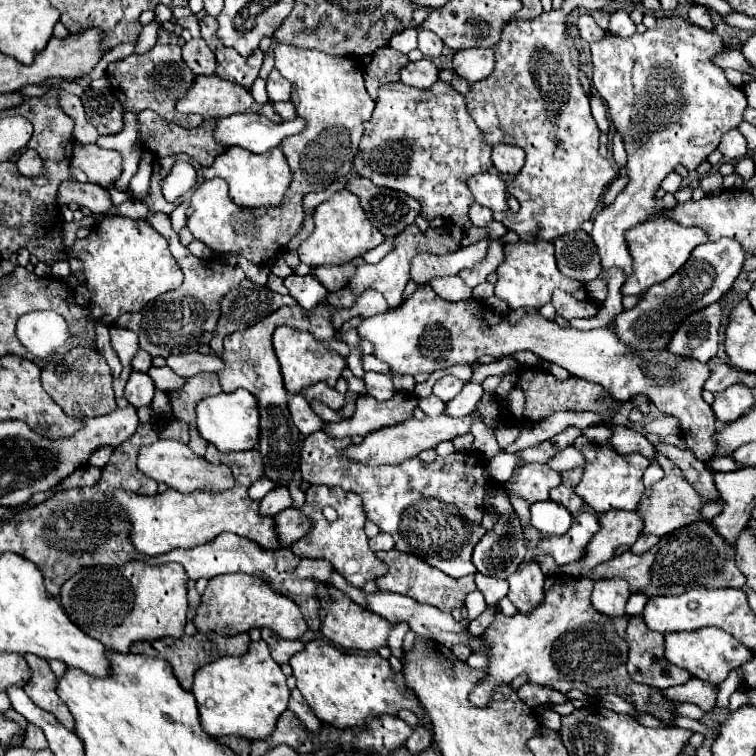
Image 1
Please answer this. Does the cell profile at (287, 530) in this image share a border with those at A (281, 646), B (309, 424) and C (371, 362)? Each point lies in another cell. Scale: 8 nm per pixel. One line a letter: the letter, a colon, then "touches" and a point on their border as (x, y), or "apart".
A: apart
B: apart
C: apart

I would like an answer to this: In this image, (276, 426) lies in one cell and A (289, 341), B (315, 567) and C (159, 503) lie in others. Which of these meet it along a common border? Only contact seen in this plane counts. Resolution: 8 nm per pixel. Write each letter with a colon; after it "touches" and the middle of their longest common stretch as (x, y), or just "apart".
A: touches (275, 351)
B: apart
C: touches (262, 459)

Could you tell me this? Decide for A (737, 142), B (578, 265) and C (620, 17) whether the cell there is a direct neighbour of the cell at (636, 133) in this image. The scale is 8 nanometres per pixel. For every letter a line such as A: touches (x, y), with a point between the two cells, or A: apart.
A: touches (722, 134)
B: touches (598, 251)
C: touches (621, 36)

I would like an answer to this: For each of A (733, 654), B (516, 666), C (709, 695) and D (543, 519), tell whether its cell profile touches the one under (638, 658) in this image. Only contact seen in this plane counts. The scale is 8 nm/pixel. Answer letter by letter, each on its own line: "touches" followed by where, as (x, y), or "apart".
A: touches (671, 662)
B: touches (627, 659)
C: touches (678, 684)
D: apart

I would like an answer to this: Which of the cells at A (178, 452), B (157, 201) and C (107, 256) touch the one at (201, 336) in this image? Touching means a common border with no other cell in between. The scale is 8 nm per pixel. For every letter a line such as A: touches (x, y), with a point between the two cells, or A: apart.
A: apart
B: touches (160, 213)
C: touches (172, 259)

